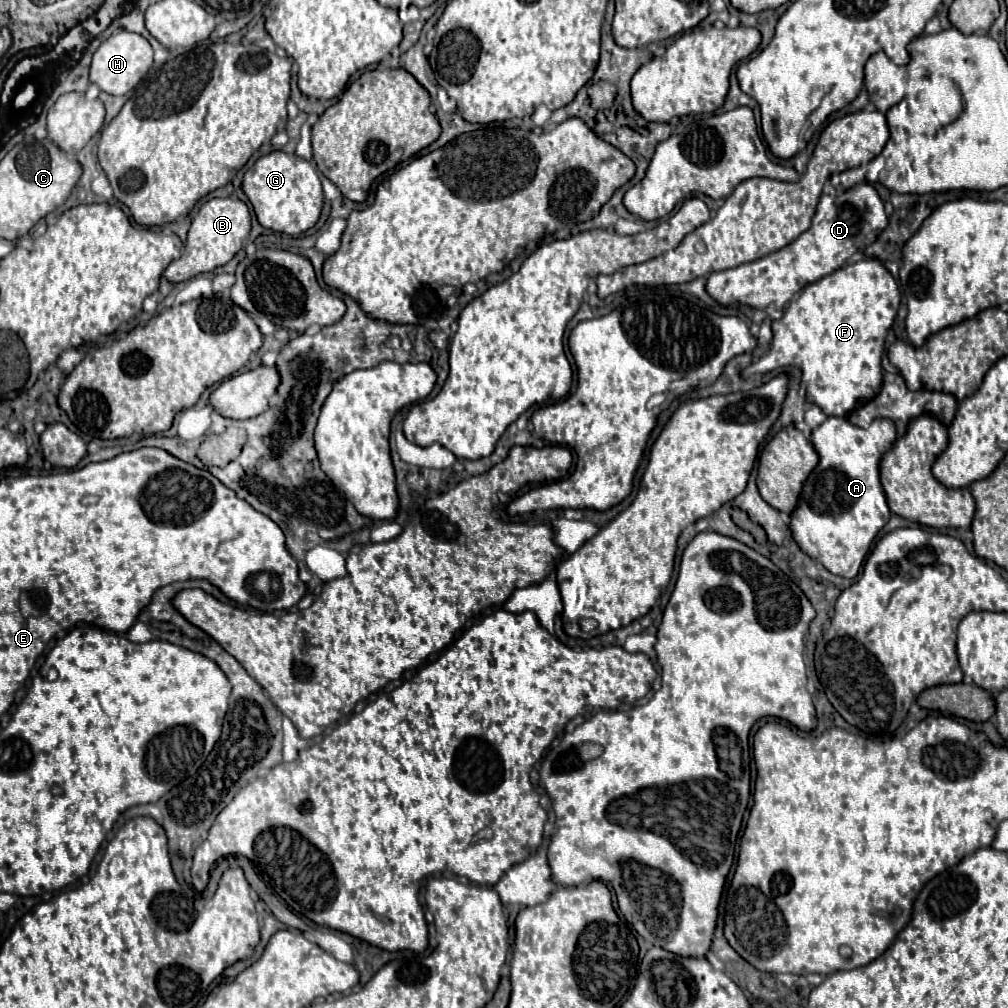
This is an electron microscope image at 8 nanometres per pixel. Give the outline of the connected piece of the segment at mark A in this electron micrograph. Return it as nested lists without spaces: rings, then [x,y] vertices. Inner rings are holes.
[[[827,417],[811,433],[819,463],[803,483],[789,531],[803,553],[839,577],[857,577],[875,535],[889,521],[891,513],[879,481],[879,461],[895,439],[893,421],[883,417],[867,429],[855,427],[843,417]]]

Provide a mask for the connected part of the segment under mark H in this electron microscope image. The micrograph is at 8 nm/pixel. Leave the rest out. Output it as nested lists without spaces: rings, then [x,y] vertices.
[[[121,29],[119,33],[115,33],[107,41],[103,41],[101,47],[95,51],[89,79],[91,79],[91,83],[99,85],[103,91],[107,91],[111,95],[125,95],[143,79],[143,75],[151,69],[151,65],[153,65],[151,43],[139,33]]]

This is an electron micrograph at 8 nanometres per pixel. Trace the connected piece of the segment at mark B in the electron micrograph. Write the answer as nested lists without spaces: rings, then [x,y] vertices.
[[[225,197],[225,199],[205,201],[201,205],[197,217],[191,223],[183,255],[179,259],[175,259],[173,263],[169,263],[169,267],[165,269],[163,275],[171,283],[183,283],[199,273],[207,273],[217,267],[223,267],[243,247],[245,239],[249,237],[249,231],[251,231],[251,213],[249,213],[249,207],[241,199]]]

